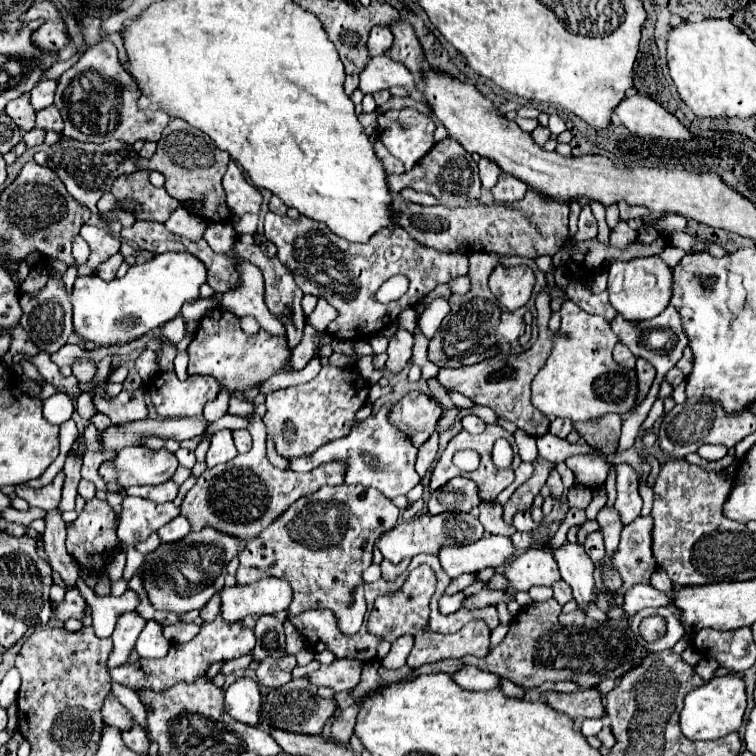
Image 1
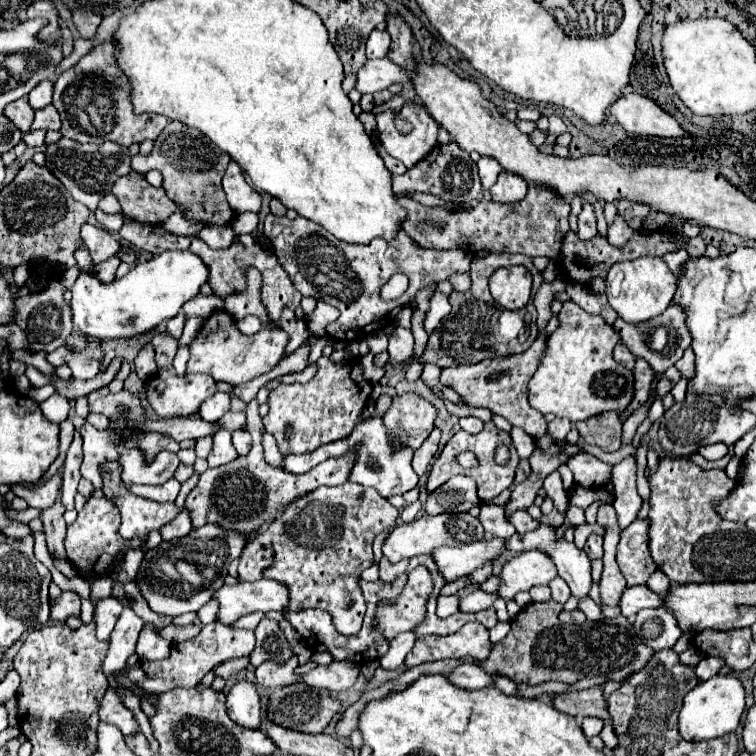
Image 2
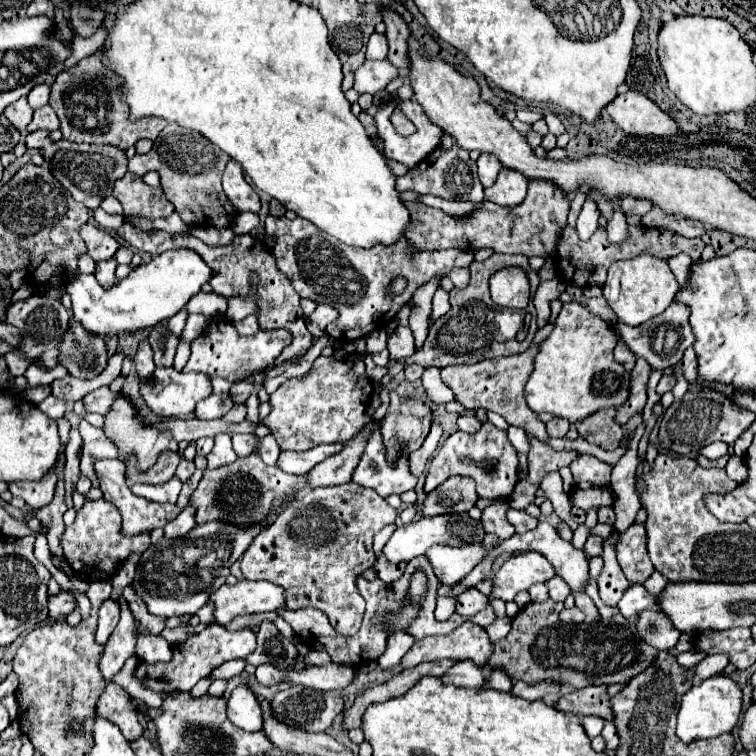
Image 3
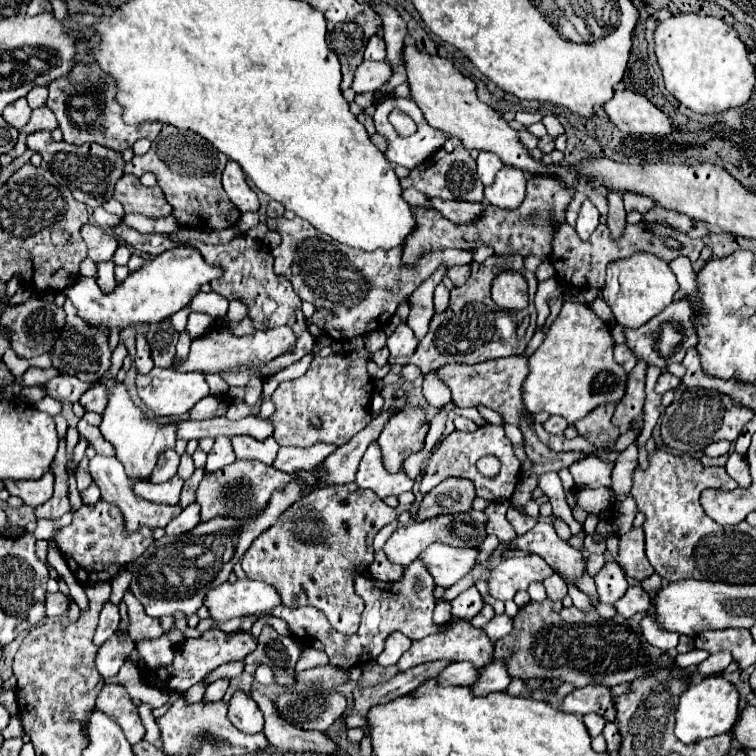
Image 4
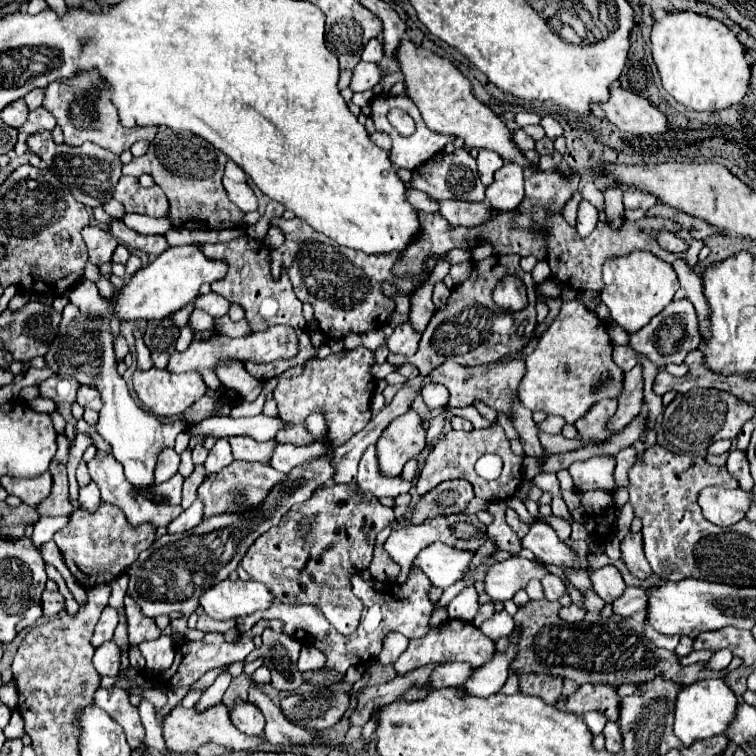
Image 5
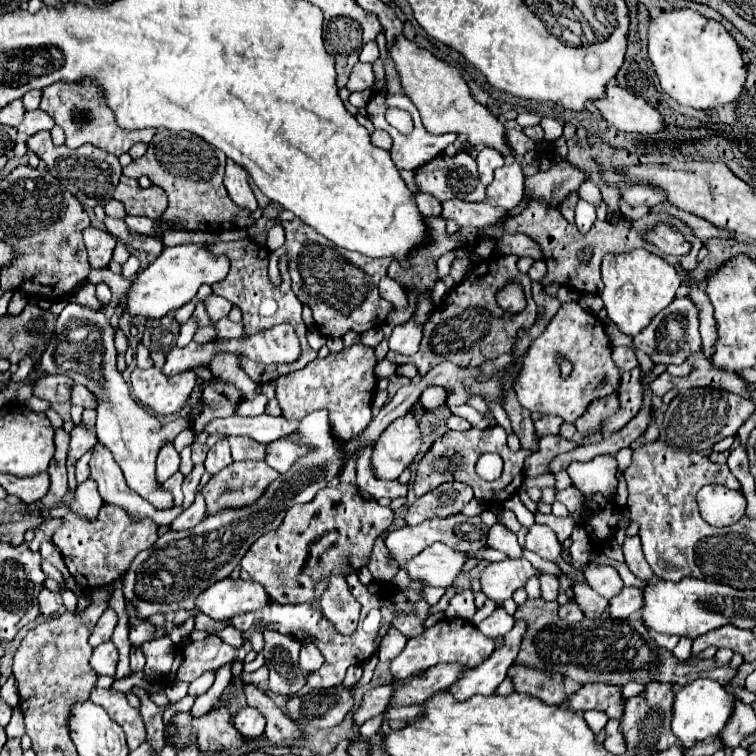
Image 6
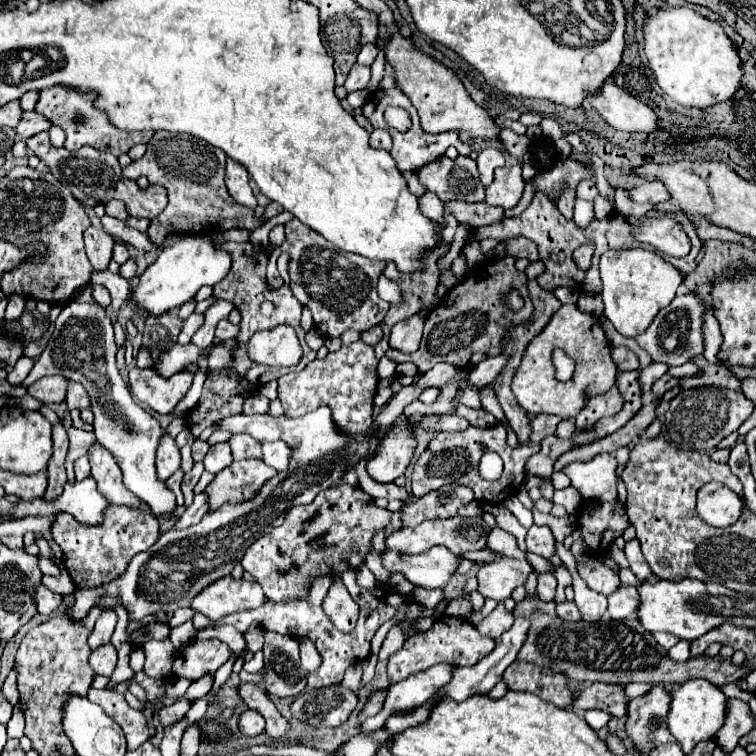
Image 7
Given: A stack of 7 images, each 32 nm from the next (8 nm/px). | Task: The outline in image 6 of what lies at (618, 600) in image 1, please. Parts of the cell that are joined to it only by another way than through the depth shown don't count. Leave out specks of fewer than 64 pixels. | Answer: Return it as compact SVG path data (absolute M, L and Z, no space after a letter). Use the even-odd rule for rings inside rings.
M628 536L622 544L622 552L624 552L624 558L626 558L626 564L628 564L630 572L636 578L640 578L640 580L650 580L652 578L650 564L646 562L644 552L642 552L640 536Z

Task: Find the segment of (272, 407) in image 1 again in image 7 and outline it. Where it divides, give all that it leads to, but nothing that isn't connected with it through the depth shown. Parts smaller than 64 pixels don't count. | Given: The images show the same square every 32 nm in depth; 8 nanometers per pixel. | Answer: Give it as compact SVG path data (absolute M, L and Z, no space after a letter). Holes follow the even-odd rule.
M358 340L350 346L342 346L338 352L328 354L324 360L316 358L302 372L280 376L278 400L282 402L284 416L296 418L320 406L328 406L332 410L332 420L342 434L362 434L372 424L372 398L378 386L376 366L378 360L374 356L374 348Z

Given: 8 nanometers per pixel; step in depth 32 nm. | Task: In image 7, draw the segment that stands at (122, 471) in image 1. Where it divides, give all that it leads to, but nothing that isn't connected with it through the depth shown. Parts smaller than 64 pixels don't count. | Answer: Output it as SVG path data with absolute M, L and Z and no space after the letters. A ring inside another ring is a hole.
M164 440L160 448L156 451L156 471L157 476L164 482L168 476L172 476L180 468L180 450L176 448L174 440Z

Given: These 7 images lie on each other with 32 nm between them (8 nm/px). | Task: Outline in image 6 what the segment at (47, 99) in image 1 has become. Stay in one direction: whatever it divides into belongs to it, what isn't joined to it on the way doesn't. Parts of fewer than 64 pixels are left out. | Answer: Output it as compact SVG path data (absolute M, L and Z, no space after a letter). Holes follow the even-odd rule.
M42 90L26 92L26 96L22 98L22 102L24 102L24 108L26 108L26 110L36 110L36 108L40 106L40 100L42 100Z

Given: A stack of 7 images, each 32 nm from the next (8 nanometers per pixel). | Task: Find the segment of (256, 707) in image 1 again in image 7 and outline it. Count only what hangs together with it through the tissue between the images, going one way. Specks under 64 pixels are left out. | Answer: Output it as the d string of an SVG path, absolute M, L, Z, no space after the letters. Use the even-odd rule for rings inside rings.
M246 708L238 718L238 730L244 736L258 736L264 732L264 718L258 712Z

